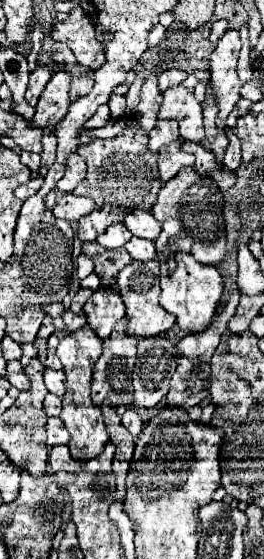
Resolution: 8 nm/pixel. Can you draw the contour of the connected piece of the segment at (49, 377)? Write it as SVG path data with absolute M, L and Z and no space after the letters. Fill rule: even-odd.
M46 369L44 371L44 383L48 387L50 393L62 397L64 395L64 371L54 371L54 369Z

